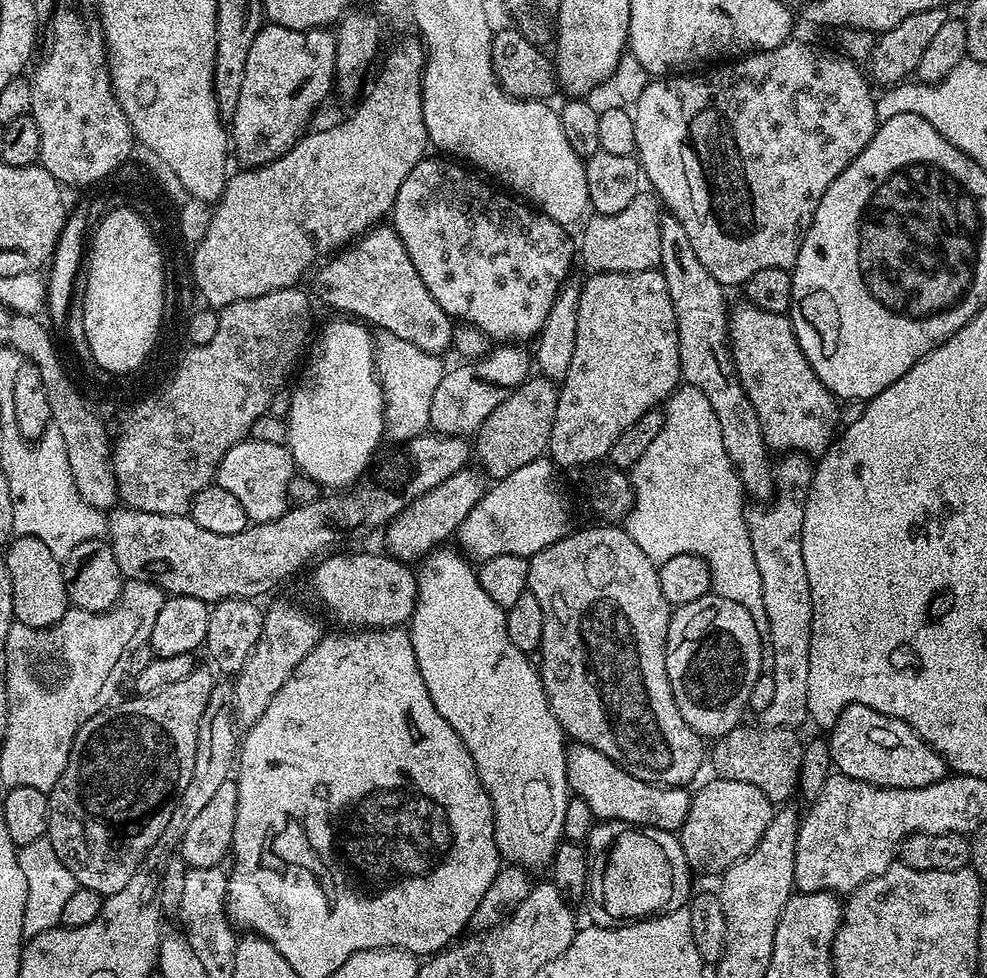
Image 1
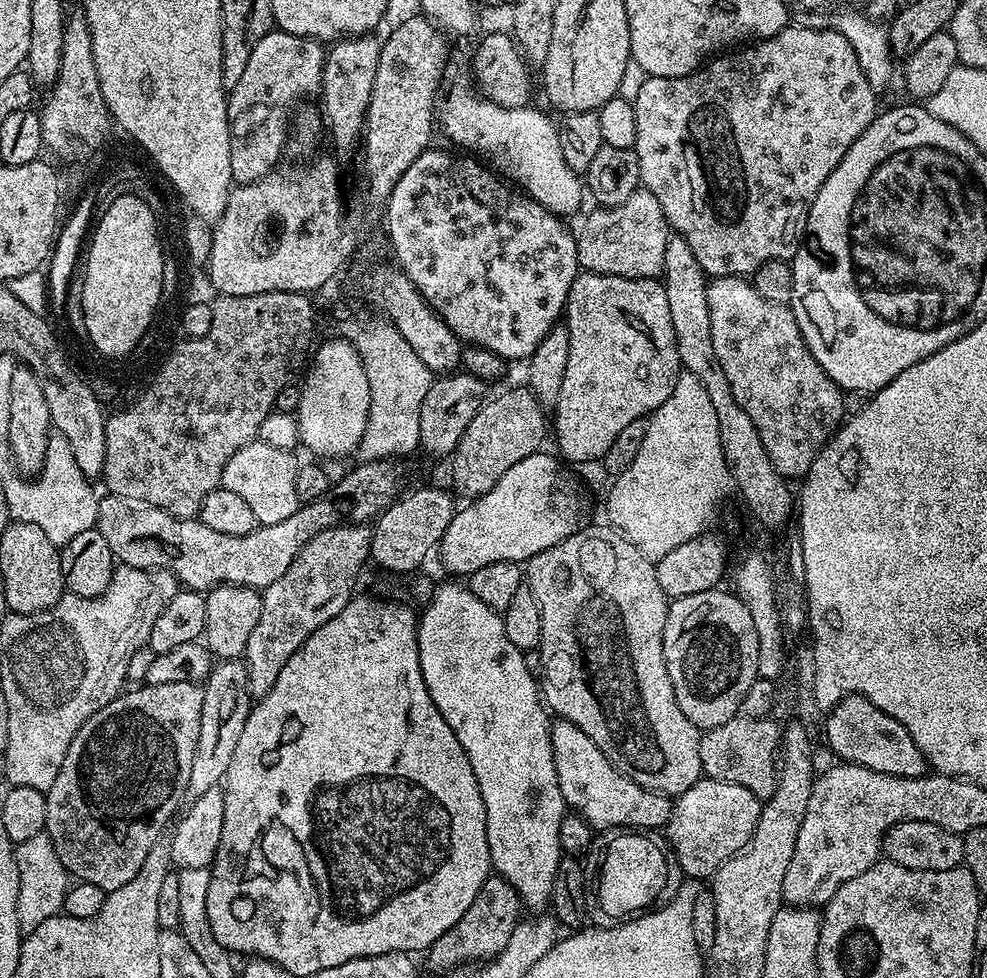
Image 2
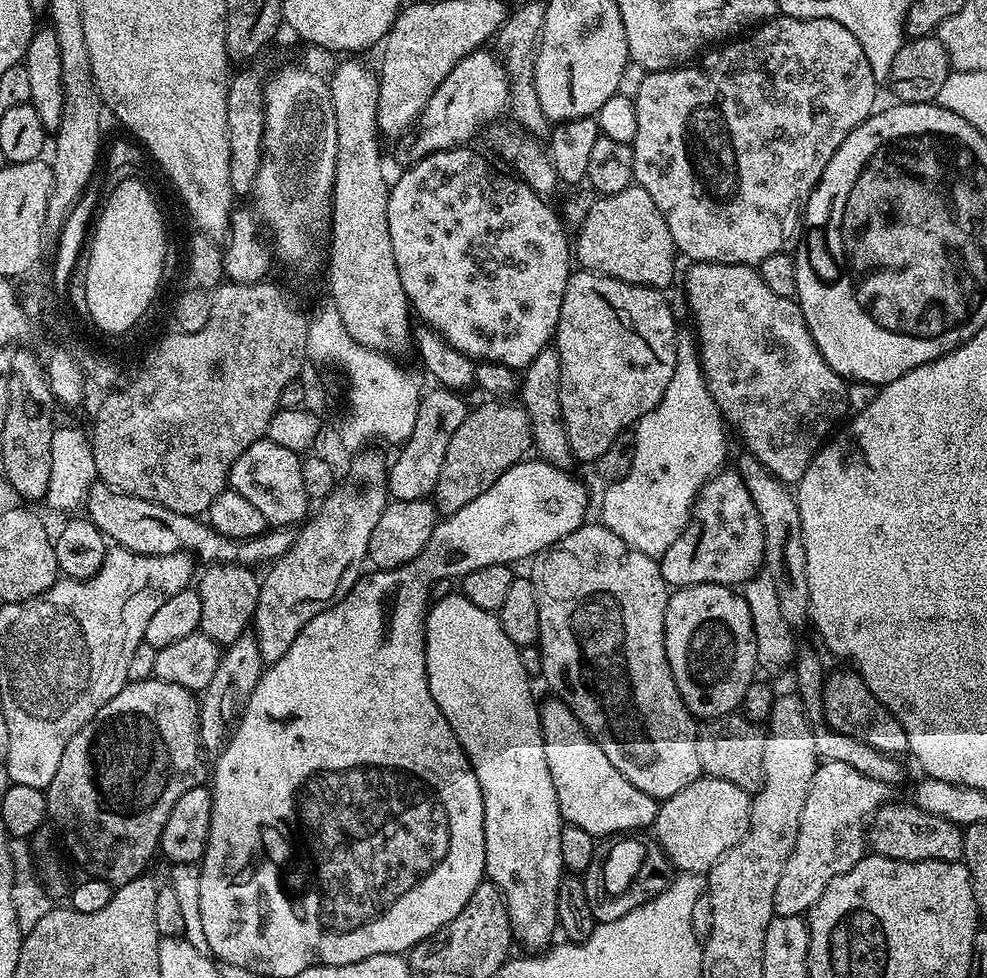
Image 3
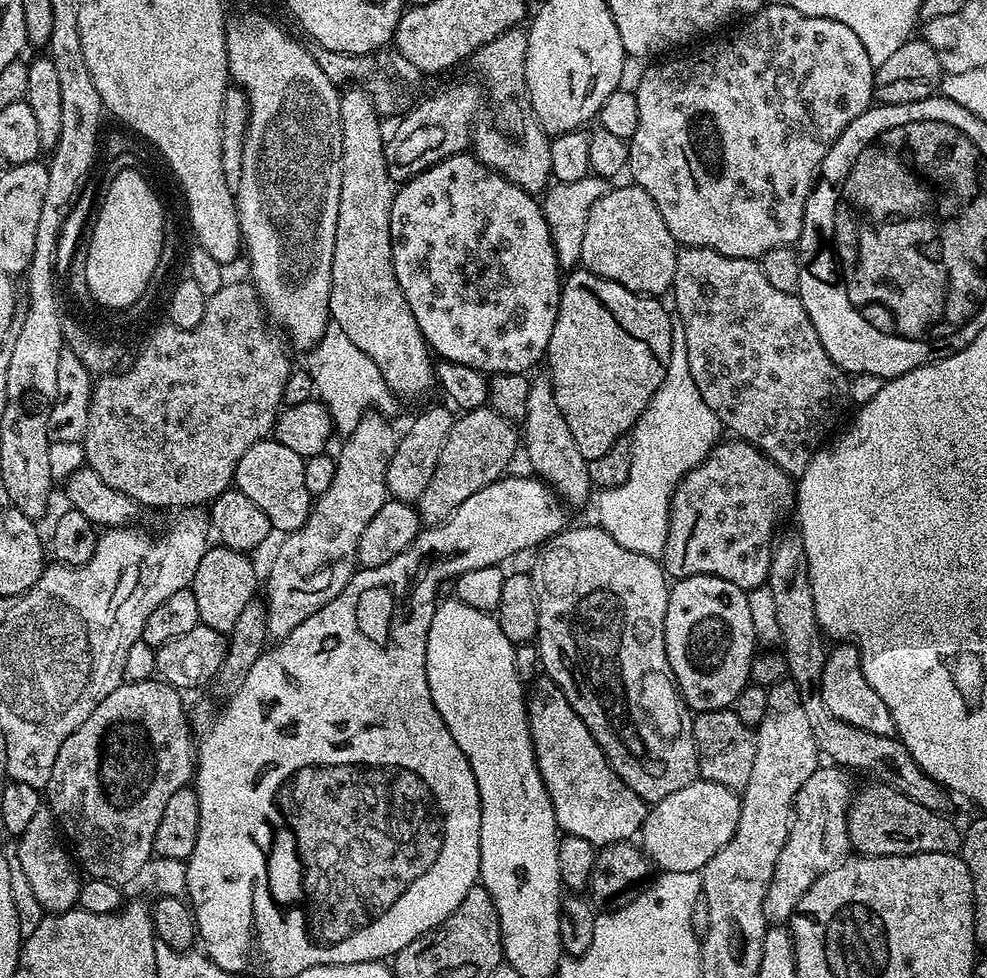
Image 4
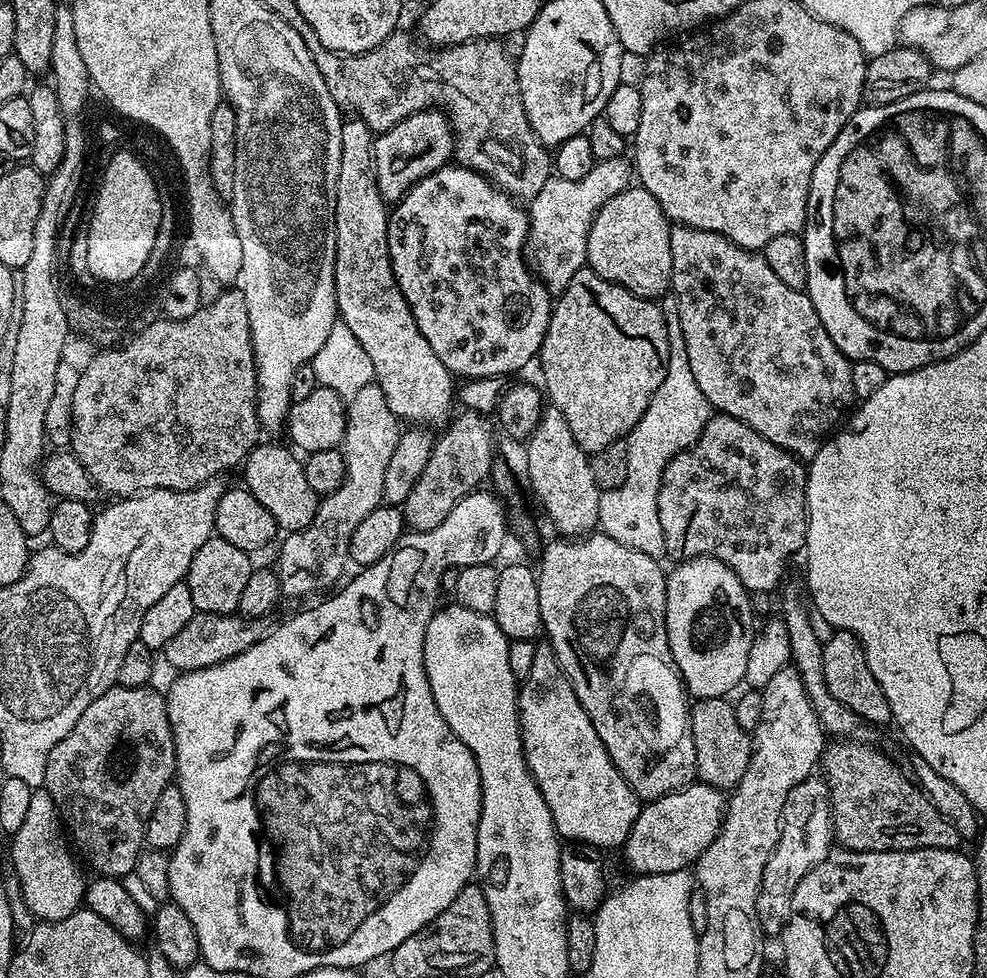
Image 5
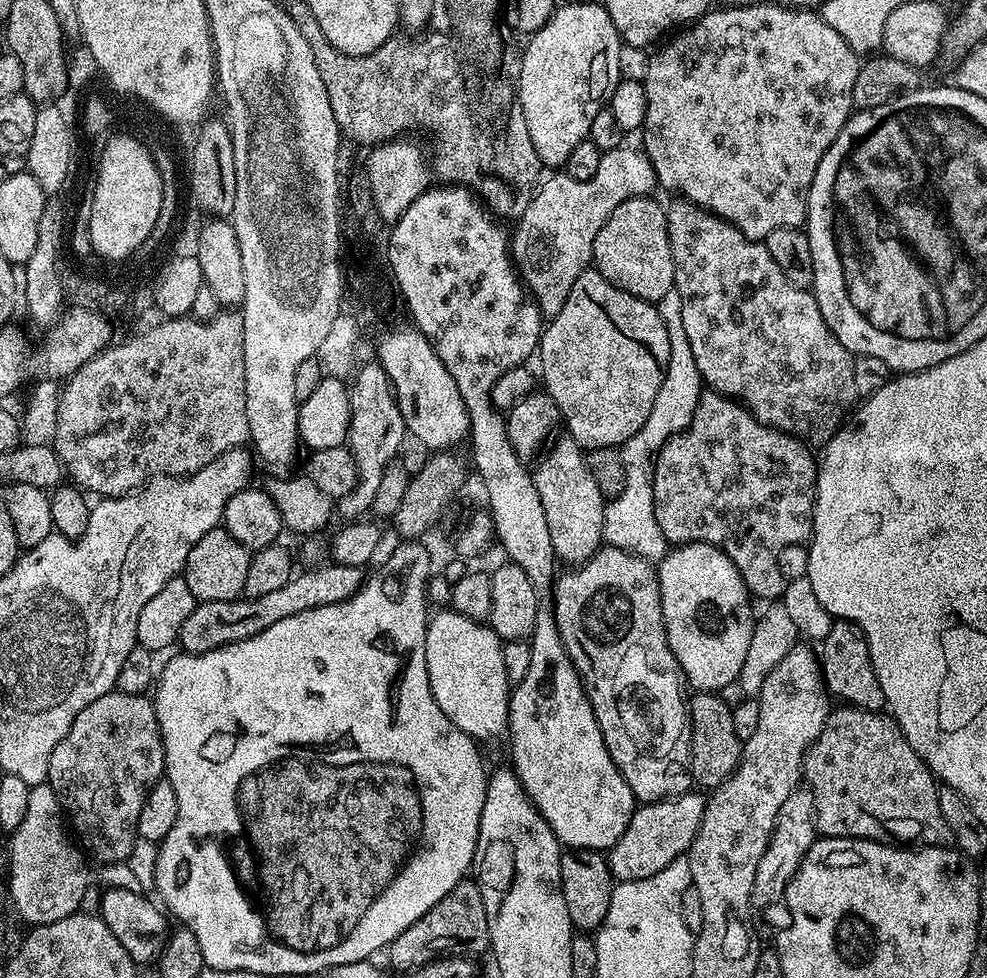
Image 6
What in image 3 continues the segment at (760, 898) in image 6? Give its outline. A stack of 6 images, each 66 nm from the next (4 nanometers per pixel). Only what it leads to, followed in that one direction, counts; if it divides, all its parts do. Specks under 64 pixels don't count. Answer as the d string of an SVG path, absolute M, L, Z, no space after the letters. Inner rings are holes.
M825 760L819 765L810 782L810 790L806 794L806 806L802 806L802 818L798 826L798 838L794 842L794 850L790 858L786 858L786 866L782 866L782 878L778 878L778 890L774 890L773 913L778 916L804 916L822 898L822 890L830 886L835 876L846 874L861 858L866 855L866 833L869 823L876 815L878 808L889 803L889 785L866 778L866 774L858 774L854 766L846 766L846 762Z

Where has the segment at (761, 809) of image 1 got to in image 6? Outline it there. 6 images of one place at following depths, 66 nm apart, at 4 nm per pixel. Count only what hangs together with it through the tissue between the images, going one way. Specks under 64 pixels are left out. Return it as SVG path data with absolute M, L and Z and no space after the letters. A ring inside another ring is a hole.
M689 790L671 800L655 800L653 804L641 803L637 807L622 838L618 838L618 842L614 842L614 846L606 852L613 881L650 878L650 874L666 870L670 862L681 859L687 853L702 826L706 800L699 794L699 791Z

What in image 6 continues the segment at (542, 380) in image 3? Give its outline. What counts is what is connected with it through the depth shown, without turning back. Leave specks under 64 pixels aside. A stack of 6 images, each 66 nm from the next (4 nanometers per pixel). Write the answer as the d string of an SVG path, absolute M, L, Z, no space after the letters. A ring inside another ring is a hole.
M560 435L539 457L540 465L534 468L532 481L538 490L538 498L542 498L546 527L550 530L550 542L554 542L557 561L569 560L567 563L575 566L583 564L604 544L602 518L606 498L600 493L598 482L594 482L585 449L580 448L571 436Z

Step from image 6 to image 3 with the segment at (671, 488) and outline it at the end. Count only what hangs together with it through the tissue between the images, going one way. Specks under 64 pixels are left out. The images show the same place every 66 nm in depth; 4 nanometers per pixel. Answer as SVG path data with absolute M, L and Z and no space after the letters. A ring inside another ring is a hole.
M721 470L700 487L688 525L658 563L662 578L672 590L699 584L743 586L763 569L762 518L758 518L750 490L746 490L739 472Z

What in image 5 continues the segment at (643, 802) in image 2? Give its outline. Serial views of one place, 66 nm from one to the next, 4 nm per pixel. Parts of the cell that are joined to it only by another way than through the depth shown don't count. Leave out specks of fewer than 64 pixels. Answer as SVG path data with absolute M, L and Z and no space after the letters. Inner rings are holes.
M537 647L534 667L519 685L516 701L520 711L524 757L538 790L542 790L542 798L546 798L546 806L550 806L557 836L568 842L592 844L601 850L619 849L638 818L642 801L614 766L606 746L602 746L602 738L598 738L598 730L594 730L590 714L582 710L582 702L578 702L578 694L574 694L574 686L568 680L568 675L560 669L551 647Z

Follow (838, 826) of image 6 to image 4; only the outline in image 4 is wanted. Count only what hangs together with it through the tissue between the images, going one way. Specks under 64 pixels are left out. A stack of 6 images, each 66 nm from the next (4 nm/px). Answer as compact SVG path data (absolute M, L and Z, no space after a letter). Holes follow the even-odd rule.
M868 782L861 792L859 789L853 795L852 802L848 805L848 843L861 856L909 856L927 852L959 853L961 839L961 829L959 827L956 829L944 814L926 810L926 806L918 806L918 802L906 798L906 794L894 790L888 784Z

